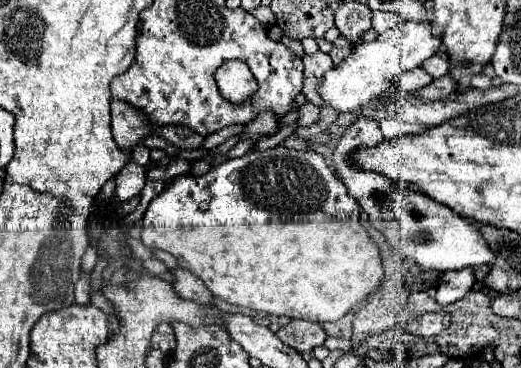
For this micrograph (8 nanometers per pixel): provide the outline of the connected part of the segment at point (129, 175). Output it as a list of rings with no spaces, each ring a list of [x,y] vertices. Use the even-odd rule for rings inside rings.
[[[130,157],[130,163],[116,175],[116,199],[118,203],[124,203],[124,201],[130,201],[132,197],[140,195],[142,187],[144,187],[144,173],[146,169],[136,165]]]

